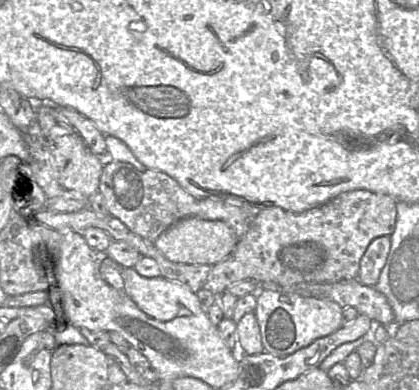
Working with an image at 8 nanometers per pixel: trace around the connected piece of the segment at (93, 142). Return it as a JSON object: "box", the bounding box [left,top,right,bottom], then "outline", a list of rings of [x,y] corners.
{"box":[57,107,107,158],"outline":[[[57,107],[60,114],[73,126],[90,151],[100,158],[106,158],[107,146],[104,134],[94,123],[70,107]]]}

